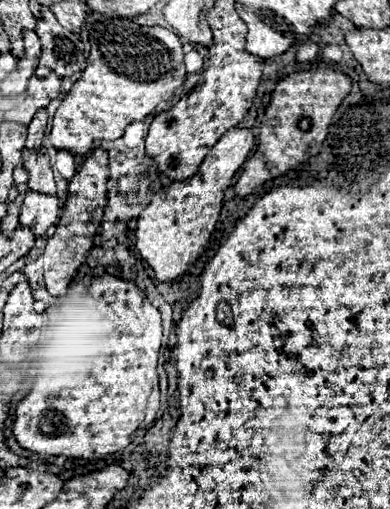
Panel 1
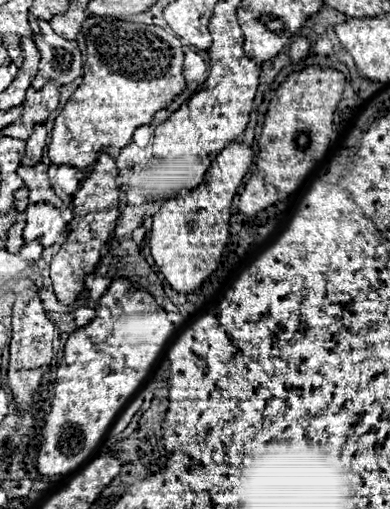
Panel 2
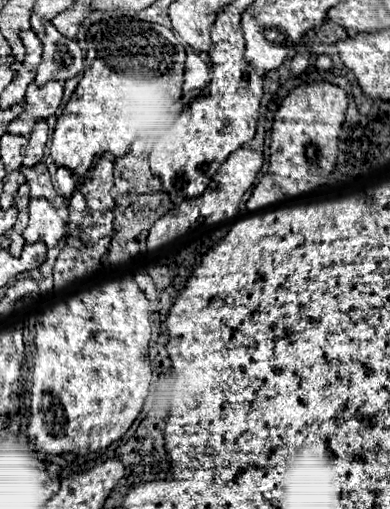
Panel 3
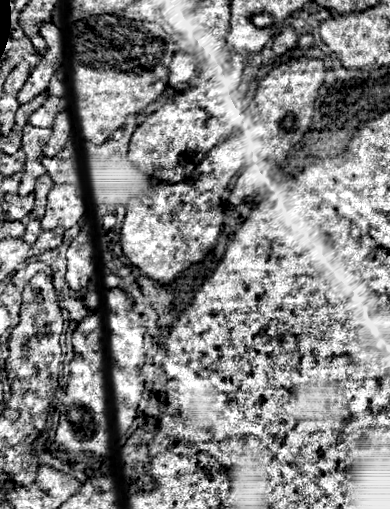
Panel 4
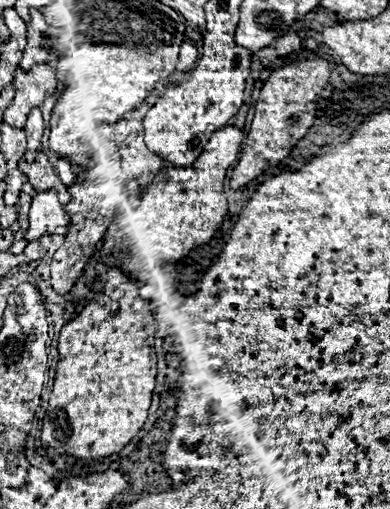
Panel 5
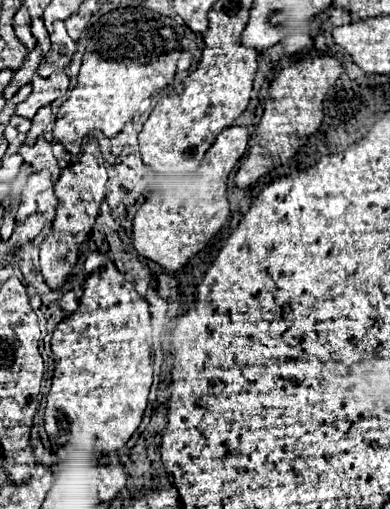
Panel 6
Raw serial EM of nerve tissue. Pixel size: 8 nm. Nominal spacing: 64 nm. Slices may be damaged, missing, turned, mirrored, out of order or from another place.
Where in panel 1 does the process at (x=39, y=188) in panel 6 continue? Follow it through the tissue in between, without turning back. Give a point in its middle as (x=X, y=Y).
(x=38, y=212)

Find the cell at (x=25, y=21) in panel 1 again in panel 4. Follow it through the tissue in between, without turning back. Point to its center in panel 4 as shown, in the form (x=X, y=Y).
(x=38, y=10)

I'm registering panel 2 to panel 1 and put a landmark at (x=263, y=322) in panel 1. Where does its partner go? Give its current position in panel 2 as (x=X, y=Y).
(x=256, y=318)

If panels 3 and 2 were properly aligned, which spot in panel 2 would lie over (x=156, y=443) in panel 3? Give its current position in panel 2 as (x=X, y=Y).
(x=157, y=441)

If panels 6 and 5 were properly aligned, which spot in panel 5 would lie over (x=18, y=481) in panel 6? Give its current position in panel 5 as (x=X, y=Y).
(x=16, y=489)

